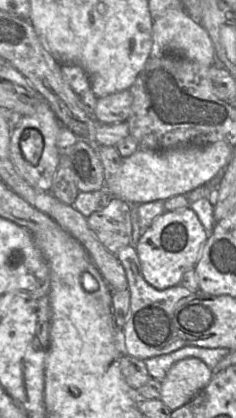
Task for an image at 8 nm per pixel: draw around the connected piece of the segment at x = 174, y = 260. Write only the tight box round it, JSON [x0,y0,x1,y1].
[136,207,209,290]

